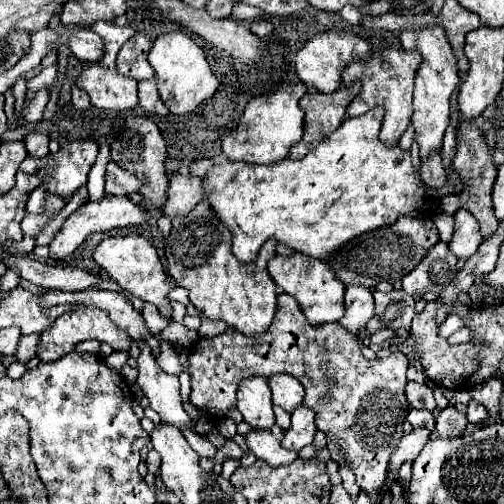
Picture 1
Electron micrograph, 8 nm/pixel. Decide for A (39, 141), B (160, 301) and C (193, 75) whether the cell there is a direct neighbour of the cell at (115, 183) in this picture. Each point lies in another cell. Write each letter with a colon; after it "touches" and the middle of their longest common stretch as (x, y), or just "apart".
A: apart
B: apart
C: apart

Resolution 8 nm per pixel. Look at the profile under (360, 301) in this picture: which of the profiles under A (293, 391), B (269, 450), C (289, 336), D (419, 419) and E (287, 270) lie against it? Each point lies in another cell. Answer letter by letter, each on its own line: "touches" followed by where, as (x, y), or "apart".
A: apart
B: apart
C: touches (346, 329)
D: apart
E: touches (344, 304)

